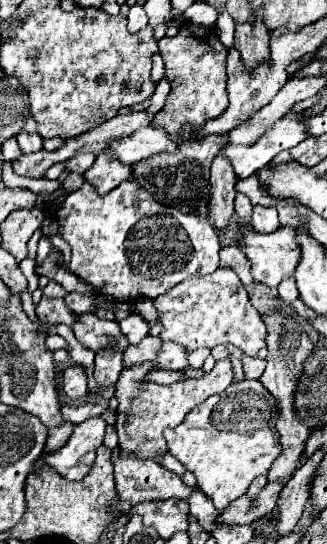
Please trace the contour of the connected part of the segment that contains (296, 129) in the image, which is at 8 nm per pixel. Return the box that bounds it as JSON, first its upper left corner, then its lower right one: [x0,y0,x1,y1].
[221,113,305,179]

